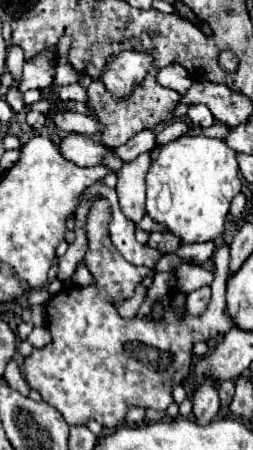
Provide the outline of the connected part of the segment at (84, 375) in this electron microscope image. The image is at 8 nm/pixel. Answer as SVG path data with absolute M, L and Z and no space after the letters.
M97 197L91 203L89 215L85 219L85 229L89 233L89 247L85 255L85 265L97 279L93 287L69 287L57 293L49 303L47 303L47 329L53 341L47 347L33 349L29 357L25 357L23 365L23 375L27 383L37 389L43 397L45 403L53 405L63 419L69 425L85 425L91 417L99 421L103 427L117 427L123 423L125 413L129 407L143 407L143 409L157 409L165 411L171 403L171 387L175 383L183 383L189 373L191 373L191 347L195 341L207 341L215 339L219 333L227 333L233 323L229 315L225 313L225 279L227 271L215 275L213 279L213 297L207 307L207 311L201 317L191 317L185 315L185 319L177 319L169 311L169 297L163 297L161 303L165 305L165 321L155 323L151 317L145 319L121 319L117 313L117 305L123 303L125 299L133 297L135 285L145 277L151 275L151 269L145 267L135 267L127 263L121 253L113 247L109 241L109 201L105 197Z

